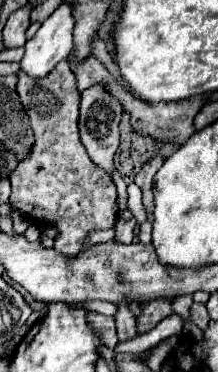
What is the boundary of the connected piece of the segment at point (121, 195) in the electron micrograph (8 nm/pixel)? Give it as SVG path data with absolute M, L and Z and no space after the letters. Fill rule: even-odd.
M117 169L113 171L111 178L116 185L118 194L117 203L119 205L119 211L122 212L123 210L127 209L127 184L121 178L121 175Z

